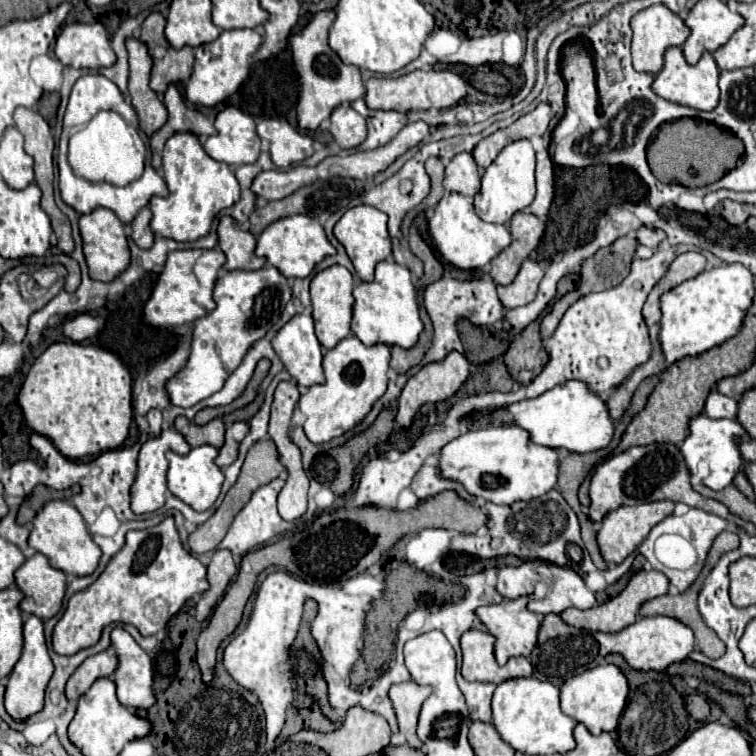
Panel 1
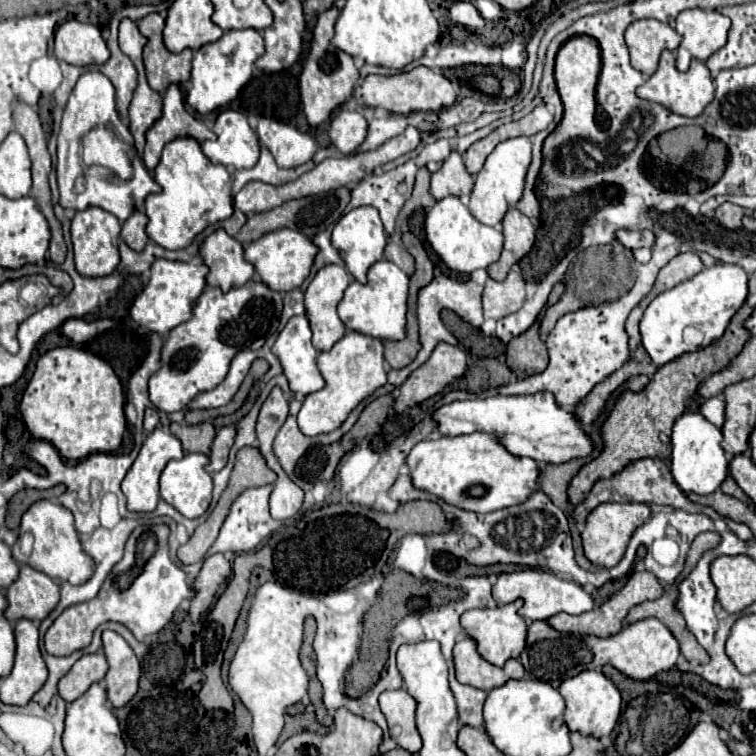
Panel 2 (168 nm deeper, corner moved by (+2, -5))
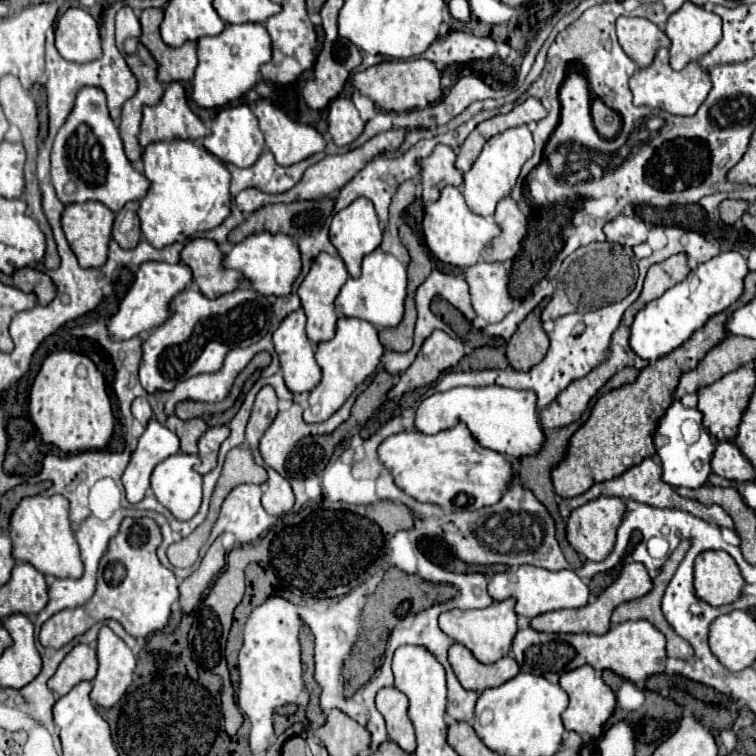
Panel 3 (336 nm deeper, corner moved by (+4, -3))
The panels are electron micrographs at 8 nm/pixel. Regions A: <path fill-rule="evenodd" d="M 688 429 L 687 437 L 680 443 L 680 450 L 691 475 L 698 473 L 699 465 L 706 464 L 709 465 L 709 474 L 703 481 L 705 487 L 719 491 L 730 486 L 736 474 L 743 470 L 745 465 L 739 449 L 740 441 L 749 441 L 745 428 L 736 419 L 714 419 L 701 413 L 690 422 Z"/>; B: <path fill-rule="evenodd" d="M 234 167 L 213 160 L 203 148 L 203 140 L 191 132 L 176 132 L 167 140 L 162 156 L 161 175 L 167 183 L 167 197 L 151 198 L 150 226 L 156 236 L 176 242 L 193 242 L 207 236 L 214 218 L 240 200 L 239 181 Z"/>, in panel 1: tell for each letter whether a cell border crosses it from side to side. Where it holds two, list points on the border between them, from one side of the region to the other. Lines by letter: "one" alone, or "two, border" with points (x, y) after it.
A: one
B: one

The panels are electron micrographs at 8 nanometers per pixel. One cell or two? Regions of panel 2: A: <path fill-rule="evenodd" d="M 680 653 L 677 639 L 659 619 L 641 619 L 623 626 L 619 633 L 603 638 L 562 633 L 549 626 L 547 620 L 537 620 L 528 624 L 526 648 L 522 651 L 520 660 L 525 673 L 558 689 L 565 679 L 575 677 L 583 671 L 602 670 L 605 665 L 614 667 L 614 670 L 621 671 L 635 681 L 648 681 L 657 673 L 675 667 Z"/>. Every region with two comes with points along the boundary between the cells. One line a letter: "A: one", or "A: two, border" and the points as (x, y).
A: one

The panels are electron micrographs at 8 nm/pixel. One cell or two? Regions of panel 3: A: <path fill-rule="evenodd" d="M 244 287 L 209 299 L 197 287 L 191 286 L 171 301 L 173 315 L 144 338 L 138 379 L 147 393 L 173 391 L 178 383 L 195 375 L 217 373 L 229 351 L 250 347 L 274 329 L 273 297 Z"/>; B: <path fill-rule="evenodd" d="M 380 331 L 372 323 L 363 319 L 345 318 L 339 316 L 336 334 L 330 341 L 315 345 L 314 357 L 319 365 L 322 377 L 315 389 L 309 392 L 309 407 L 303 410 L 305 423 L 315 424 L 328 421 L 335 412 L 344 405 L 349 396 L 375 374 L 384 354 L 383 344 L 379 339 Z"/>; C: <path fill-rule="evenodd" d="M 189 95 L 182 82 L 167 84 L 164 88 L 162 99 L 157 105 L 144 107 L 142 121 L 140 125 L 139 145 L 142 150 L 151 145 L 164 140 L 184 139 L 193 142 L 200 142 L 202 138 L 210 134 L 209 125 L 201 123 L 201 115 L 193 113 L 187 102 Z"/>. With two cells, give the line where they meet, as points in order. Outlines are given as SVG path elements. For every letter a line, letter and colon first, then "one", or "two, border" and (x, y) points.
A: one
B: one
C: one

